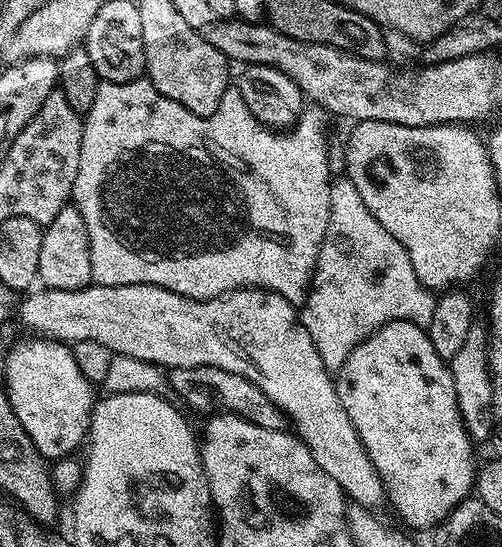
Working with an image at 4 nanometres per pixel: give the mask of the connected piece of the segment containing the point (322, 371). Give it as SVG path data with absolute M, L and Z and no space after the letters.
M90 284L84 289L76 292L62 291L61 289L38 289L38 292L31 292L22 303L19 302L18 313L24 326L38 332L35 334L51 337L53 340L65 343L75 343L82 340L97 341L111 349L115 354L122 356L132 356L134 359L148 361L152 365L166 367L169 370L178 367L190 367L191 365L213 365L222 371L230 371L234 375L242 375L246 379L250 379L250 383L254 383L262 391L262 395L266 395L266 399L270 399L279 407L289 422L296 424L295 432L301 441L308 446L309 451L314 455L314 459L318 463L318 467L322 467L322 471L326 471L326 475L330 475L330 479L334 479L340 484L340 489L345 496L354 503L359 503L365 507L377 507L376 505L384 505L386 494L384 484L374 467L370 455L366 451L366 447L362 443L362 439L358 435L358 431L354 427L354 423L350 423L350 415L346 415L346 411L340 402L340 396L336 390L336 382L333 374L328 372L328 368L322 363L322 359L318 355L318 351L314 347L314 339L310 339L310 331L304 326L301 314L298 312L297 306L293 302L287 301L285 297L281 297L271 291L261 291L255 287L241 287L234 289L230 293L223 293L220 297L207 297L204 301L198 301L194 297L184 297L181 293L175 293L169 289L163 289L160 285L98 285Z

